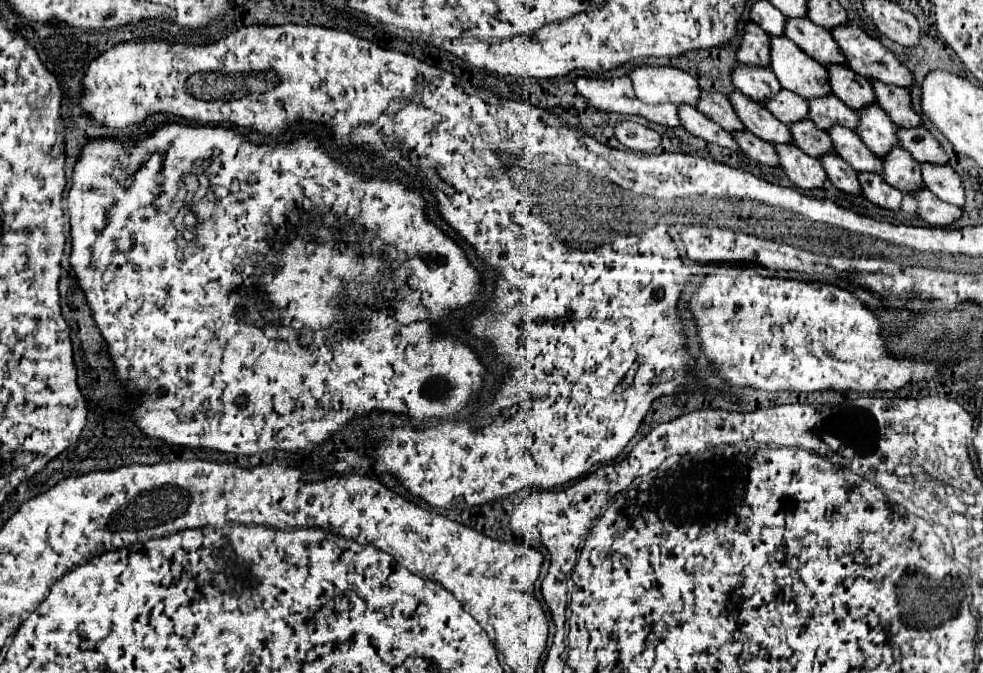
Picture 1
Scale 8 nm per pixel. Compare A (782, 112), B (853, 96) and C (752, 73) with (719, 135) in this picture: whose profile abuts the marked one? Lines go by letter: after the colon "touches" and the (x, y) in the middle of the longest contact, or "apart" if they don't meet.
A: apart
B: apart
C: apart

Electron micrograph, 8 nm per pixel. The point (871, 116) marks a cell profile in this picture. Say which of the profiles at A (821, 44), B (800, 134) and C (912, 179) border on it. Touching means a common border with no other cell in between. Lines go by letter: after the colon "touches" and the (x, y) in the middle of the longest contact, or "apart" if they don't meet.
A: apart
B: apart
C: touches (889, 150)

